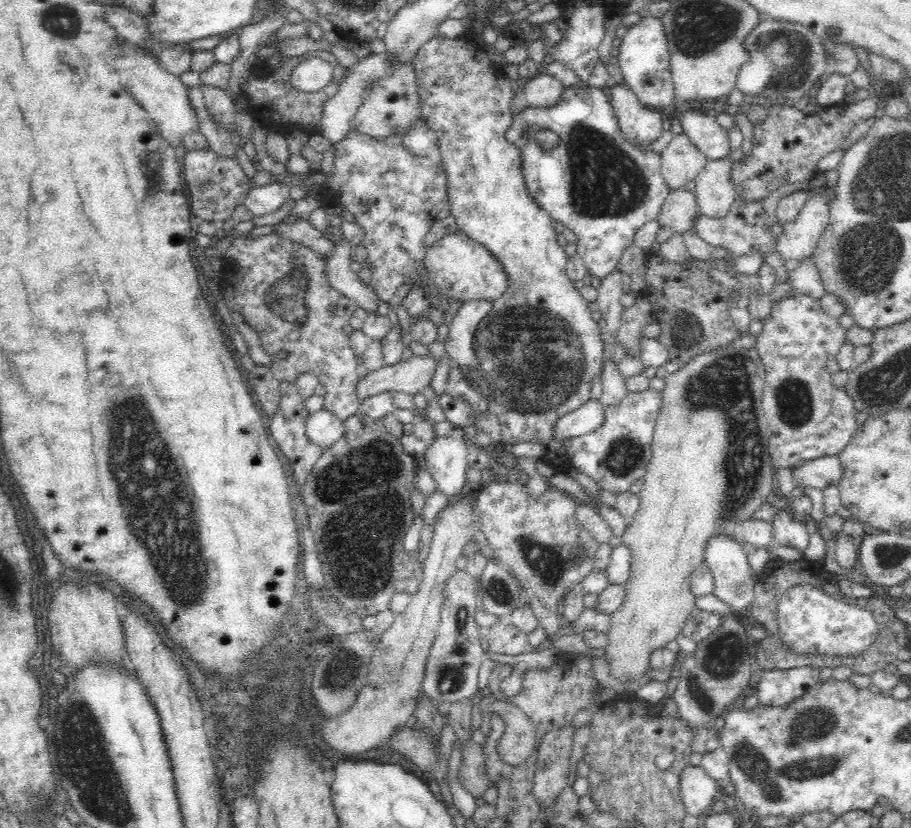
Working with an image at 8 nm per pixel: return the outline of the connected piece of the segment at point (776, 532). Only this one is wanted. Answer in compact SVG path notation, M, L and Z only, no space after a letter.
M776 509L771 524L774 544L792 547L801 553L806 550L810 533L792 512Z

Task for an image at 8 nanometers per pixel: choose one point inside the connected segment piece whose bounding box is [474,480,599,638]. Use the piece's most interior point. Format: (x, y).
(538, 538)

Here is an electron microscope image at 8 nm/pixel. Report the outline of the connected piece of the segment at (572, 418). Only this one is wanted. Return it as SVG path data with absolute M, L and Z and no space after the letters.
M588 399L582 406L560 417L554 426L555 439L572 439L597 430L604 420L603 404L598 399Z

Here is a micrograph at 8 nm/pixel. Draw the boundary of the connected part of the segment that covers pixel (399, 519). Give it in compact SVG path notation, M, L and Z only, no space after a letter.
M359 410L343 419L342 428L343 436L317 458L307 476L308 482L303 483L300 500L304 502L310 520L308 534L316 534L316 546L320 546L320 558L324 558L322 570L329 592L342 608L364 619L388 609L394 594L416 594L421 584L425 562L420 562L420 546L414 552L402 548L404 534L417 516L413 506L372 506L380 504L378 500L382 500L382 504L412 504L410 488L415 484L414 476L420 466L415 456L404 451L401 441L388 434L384 417L370 418Z

